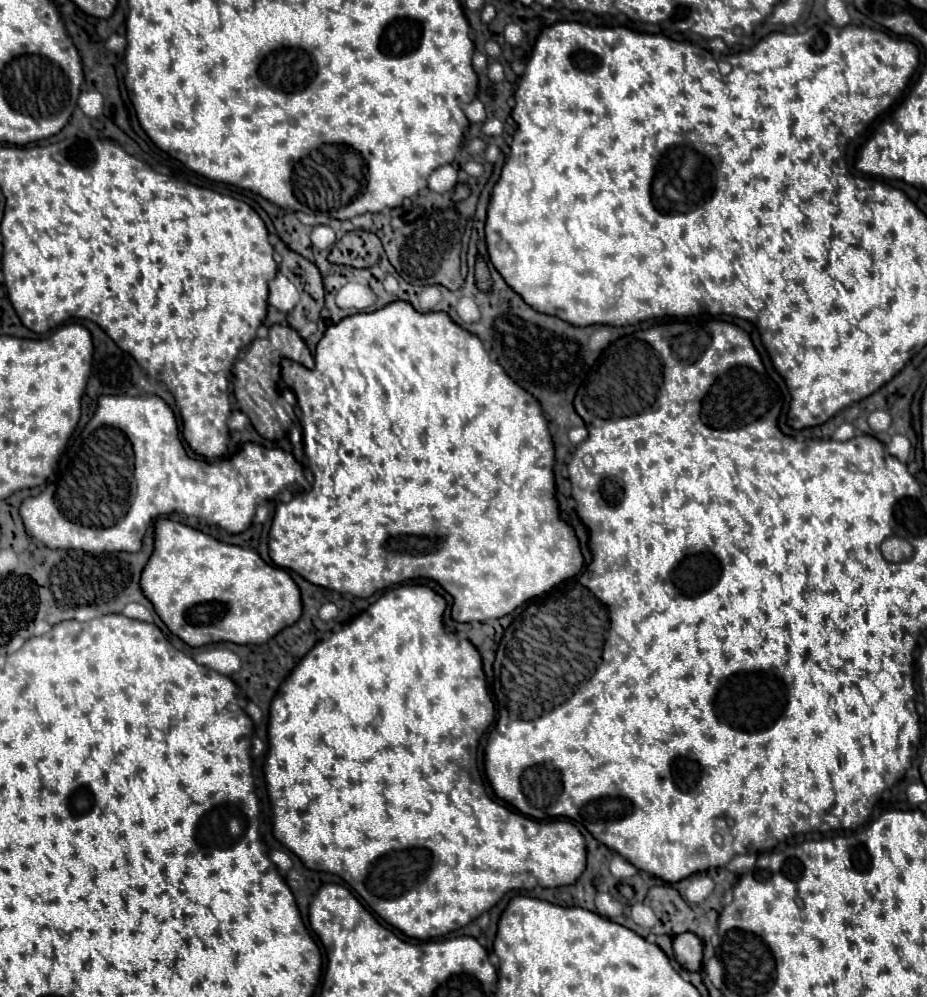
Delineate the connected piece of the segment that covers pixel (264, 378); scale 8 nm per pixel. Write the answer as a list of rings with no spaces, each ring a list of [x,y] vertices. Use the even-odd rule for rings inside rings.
[[[275,324],[269,329],[266,338],[256,339],[250,344],[244,358],[234,364],[234,396],[238,398],[238,408],[250,418],[252,426],[266,440],[276,440],[283,436],[296,419],[296,397],[292,391],[281,391],[280,363],[290,358],[306,368],[314,368],[314,358],[308,346],[289,325]]]

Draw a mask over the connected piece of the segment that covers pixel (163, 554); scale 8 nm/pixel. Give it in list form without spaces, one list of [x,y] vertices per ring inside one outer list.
[[[158,520],[154,524],[154,552],[142,570],[140,588],[168,630],[194,648],[214,642],[262,644],[282,628],[292,626],[302,612],[300,590],[286,570],[268,566],[254,550],[222,544],[208,534],[172,520]]]

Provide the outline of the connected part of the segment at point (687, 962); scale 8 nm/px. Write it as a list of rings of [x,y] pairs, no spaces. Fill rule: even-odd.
[[[684,932],[682,936],[674,938],[674,956],[680,962],[680,966],[688,972],[698,972],[702,962],[702,944],[700,938],[692,932]]]

